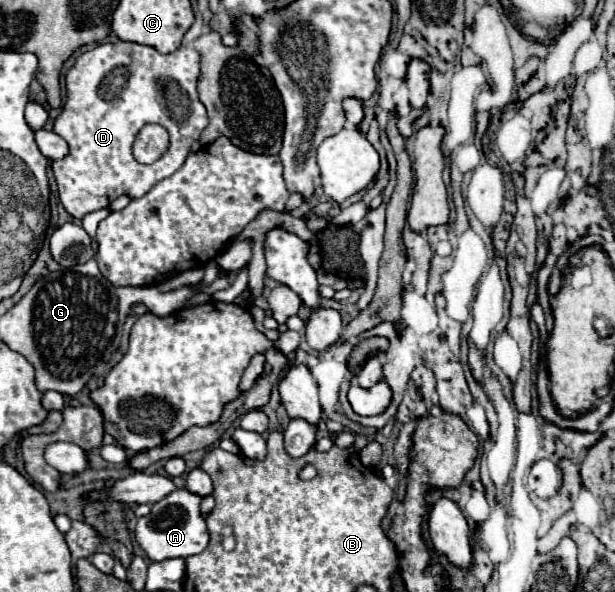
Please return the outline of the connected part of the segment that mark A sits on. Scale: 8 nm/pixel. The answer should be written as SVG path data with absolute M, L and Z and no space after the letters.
M174 490L160 502L152 504L148 516L138 518L134 540L138 540L138 544L144 548L146 556L152 562L162 562L170 558L188 558L200 554L208 546L208 530L204 518L200 516L200 502L202 498L196 498L196 494L188 494L188 490Z

